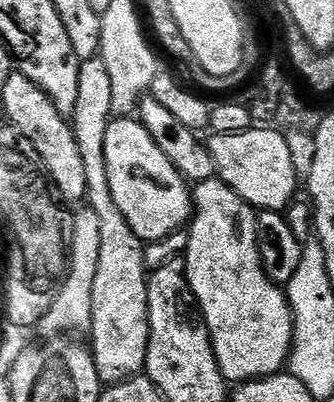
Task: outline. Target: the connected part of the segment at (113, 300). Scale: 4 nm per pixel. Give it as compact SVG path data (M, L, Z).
M101 58L81 61L72 127L76 146L80 146L80 159L84 161L87 183L85 203L96 210L96 218L100 218L100 266L96 269L96 286L92 286L92 322L88 340L91 340L89 343L98 376L106 386L128 380L145 369L150 333L144 244L128 226L124 214L120 214L120 206L116 206L112 198L112 186L108 186L108 170L104 162L104 134L112 119L111 98L108 70L104 70Z

